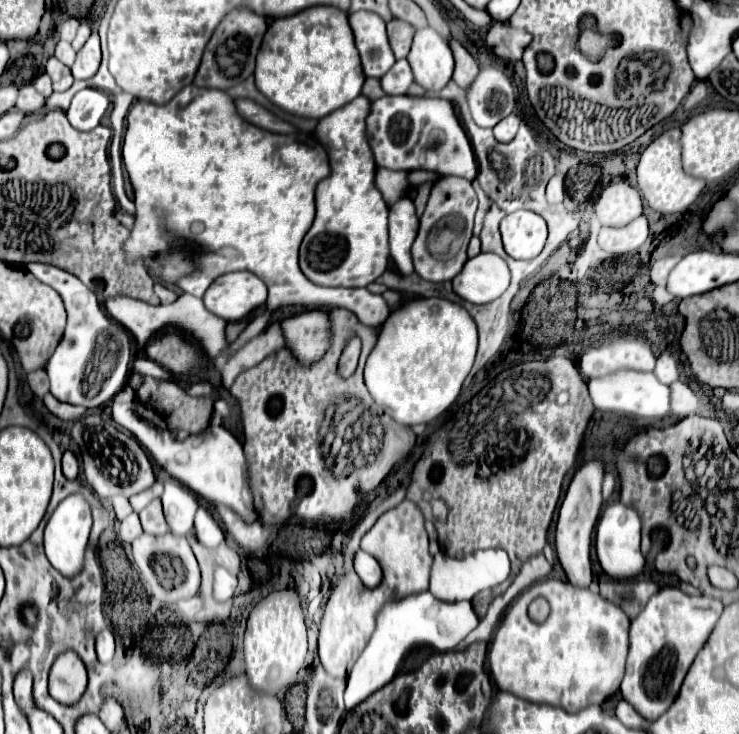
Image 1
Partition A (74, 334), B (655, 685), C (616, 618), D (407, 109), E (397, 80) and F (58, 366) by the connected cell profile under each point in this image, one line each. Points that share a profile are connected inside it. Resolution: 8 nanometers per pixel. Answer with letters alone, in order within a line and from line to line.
A F
B
C
D
E

